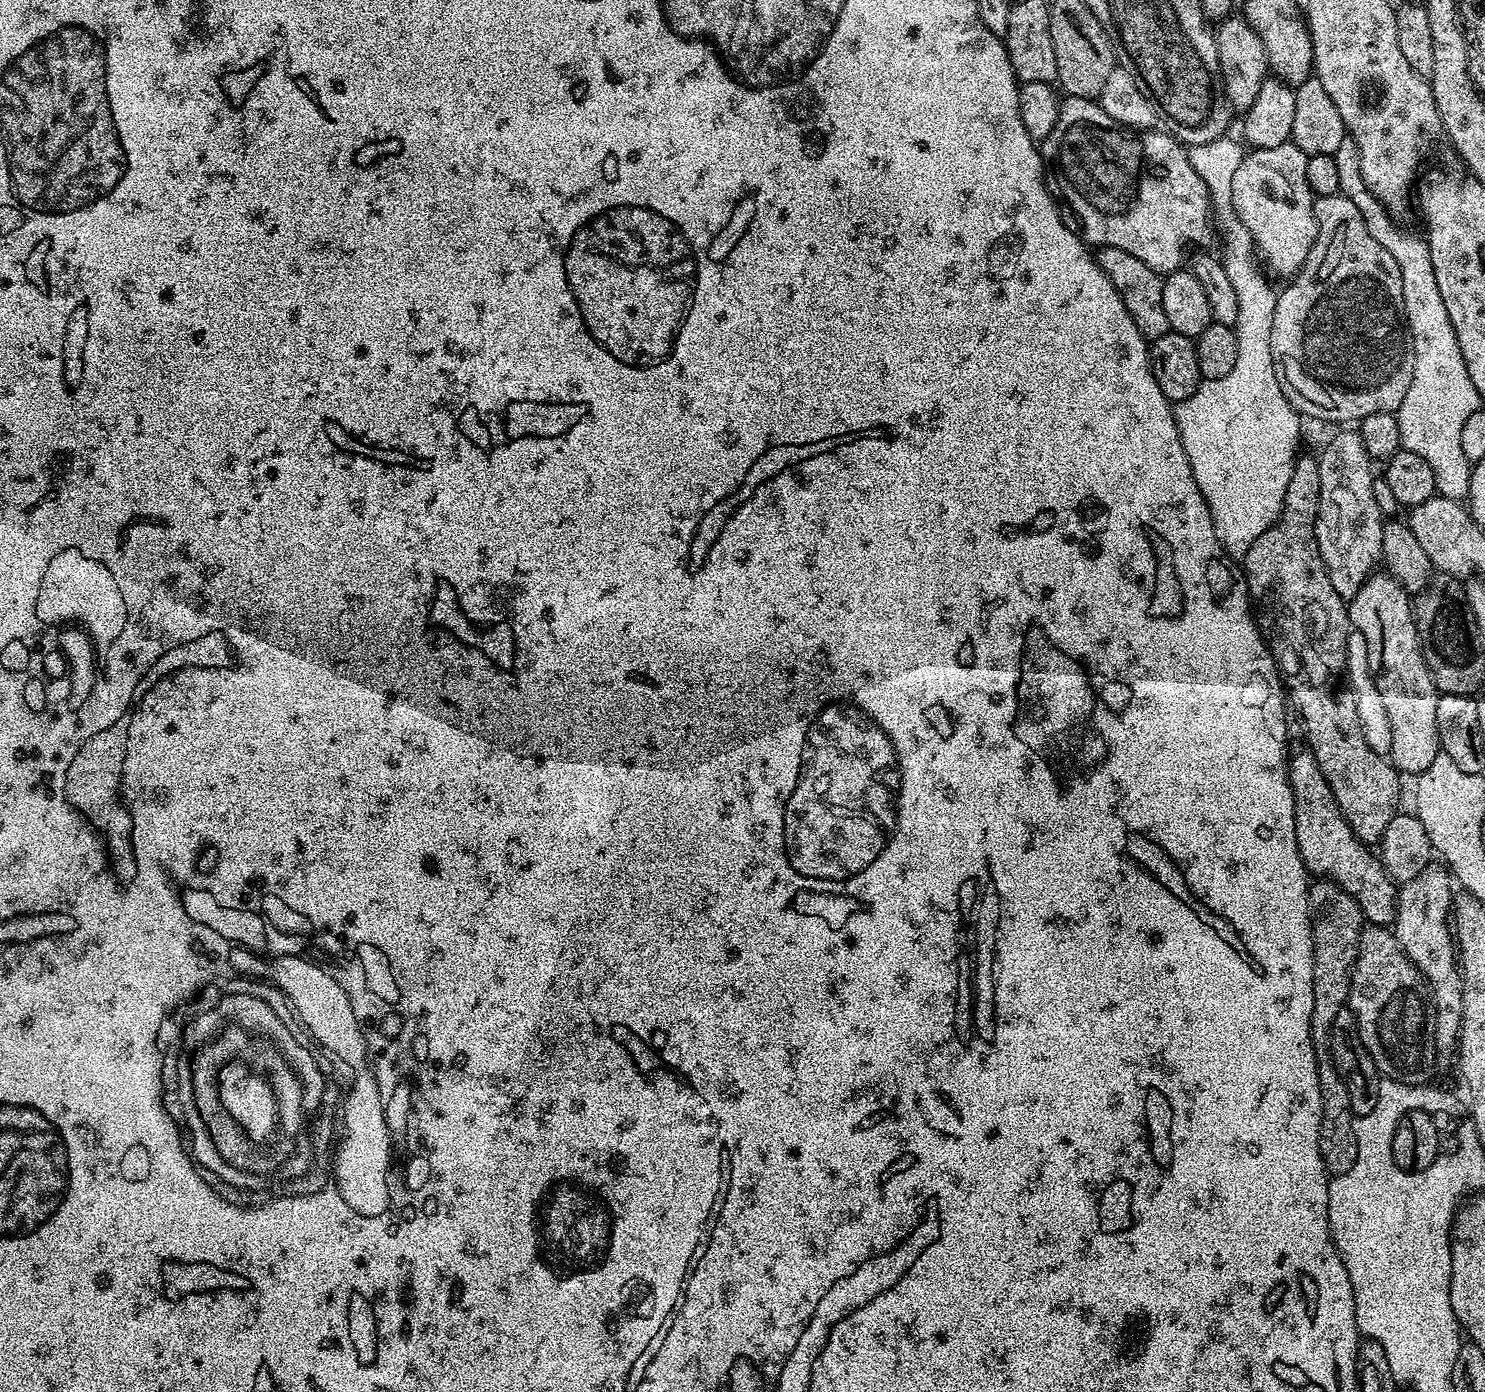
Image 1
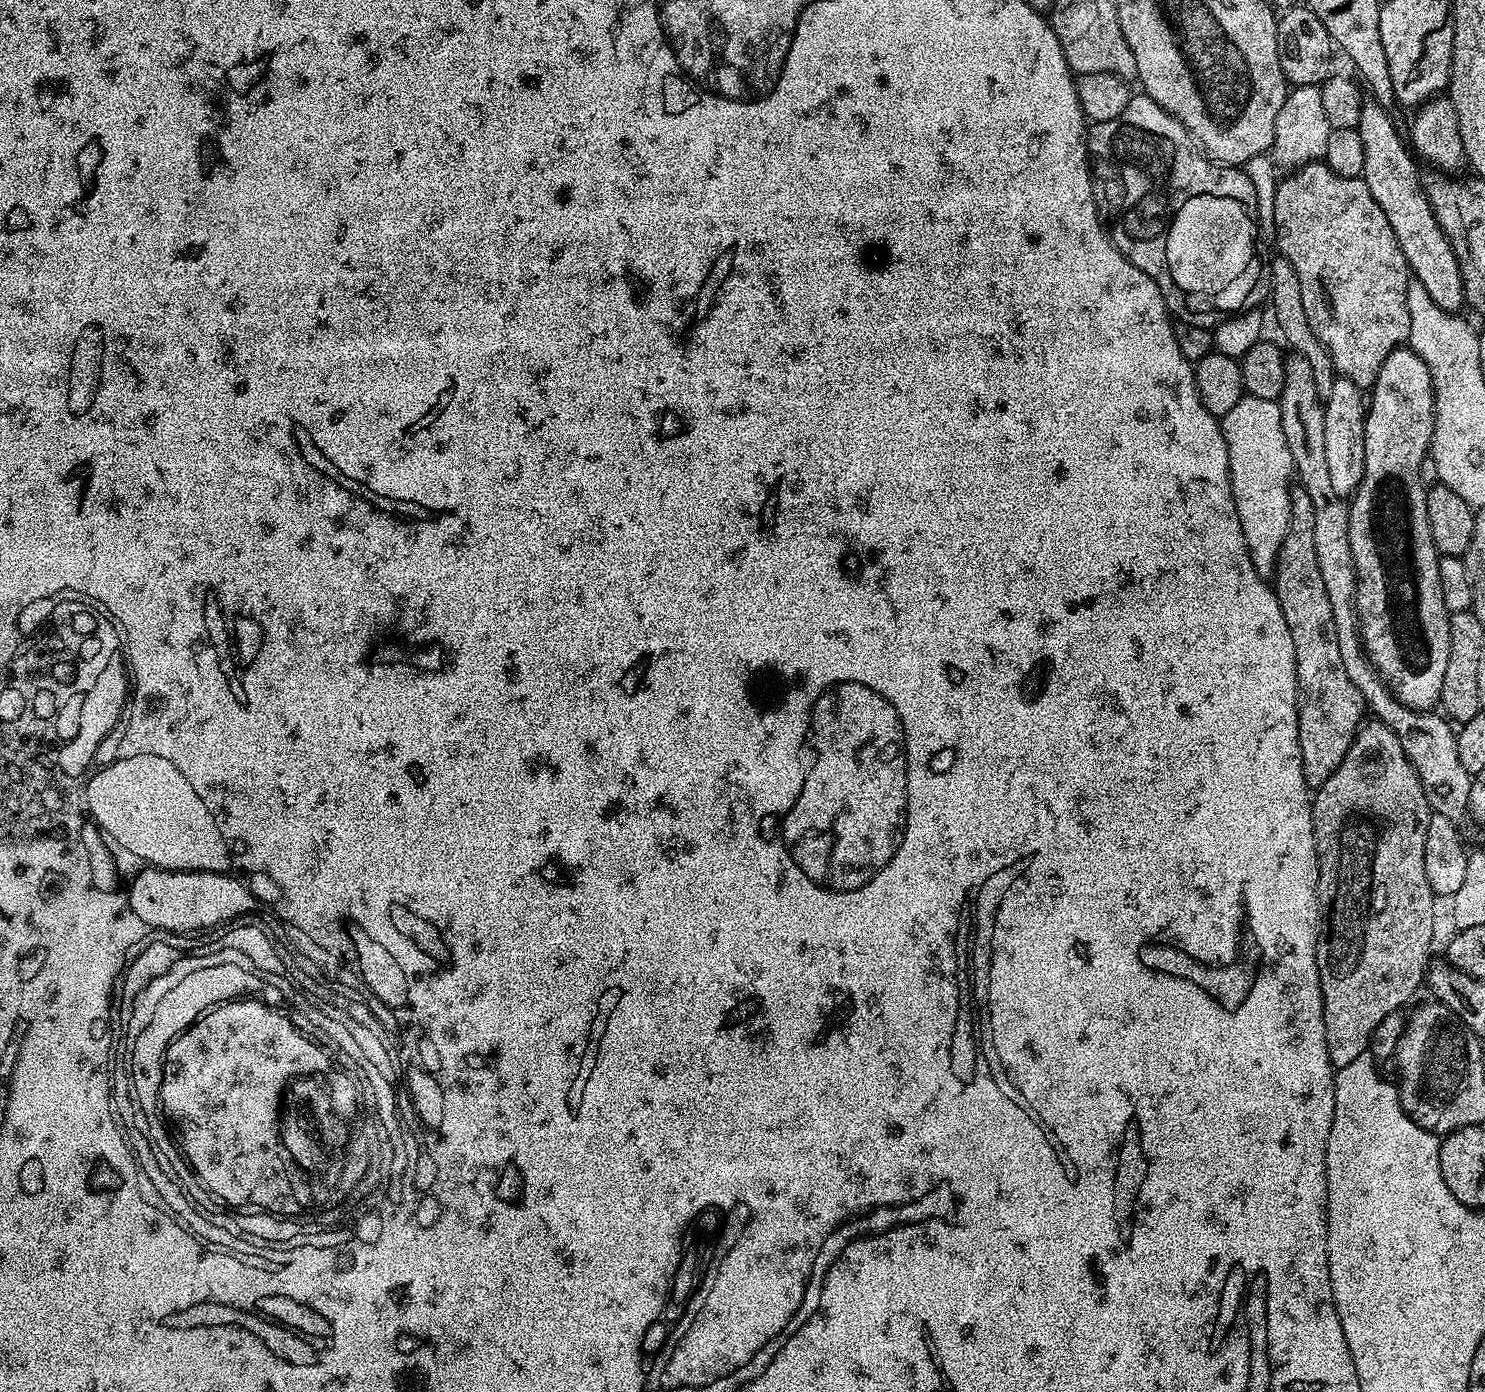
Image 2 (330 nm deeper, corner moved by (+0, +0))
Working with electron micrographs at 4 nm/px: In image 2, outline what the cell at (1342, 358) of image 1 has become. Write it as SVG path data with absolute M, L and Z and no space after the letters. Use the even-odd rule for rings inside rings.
M1313 162L1311 164L1304 164L1301 168L1289 171L1288 176L1279 181L1276 186L1276 193L1274 194L1274 222L1276 223L1276 234L1274 243L1280 247L1279 255L1283 259L1288 260L1294 266L1294 270L1298 274L1298 282L1302 282L1302 304L1306 306L1306 318L1310 318L1310 326L1314 330L1314 334L1322 342L1322 346L1326 346L1326 350L1332 356L1332 367L1343 379L1353 380L1362 390L1371 389L1372 385L1376 383L1378 378L1378 369L1382 366L1382 362L1386 362L1386 358L1395 348L1401 347L1407 341L1410 334L1410 310L1408 309L1408 286L1410 283L1410 269L1406 258L1402 254L1402 246L1398 246L1398 238L1394 238L1394 230L1390 230L1390 221L1386 219L1386 214L1382 214L1382 206L1378 206L1378 202L1374 202L1374 194L1370 194L1370 190L1366 186L1363 178L1355 176L1354 178L1342 178L1342 174L1334 174L1334 170L1330 170L1327 164L1323 162Z

